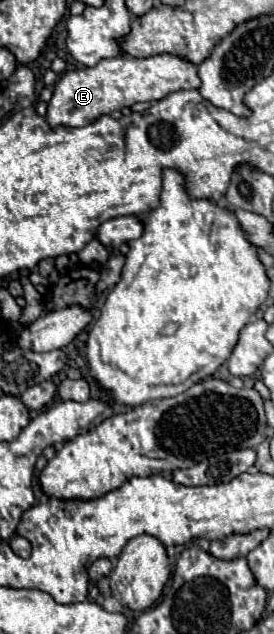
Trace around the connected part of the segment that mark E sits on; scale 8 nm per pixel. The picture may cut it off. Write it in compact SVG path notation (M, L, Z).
M159 54L151 58L105 58L93 68L63 72L53 88L45 120L49 126L85 126L105 114L133 106L135 102L155 102L175 90L199 86L201 78L197 76L197 66L179 56Z

